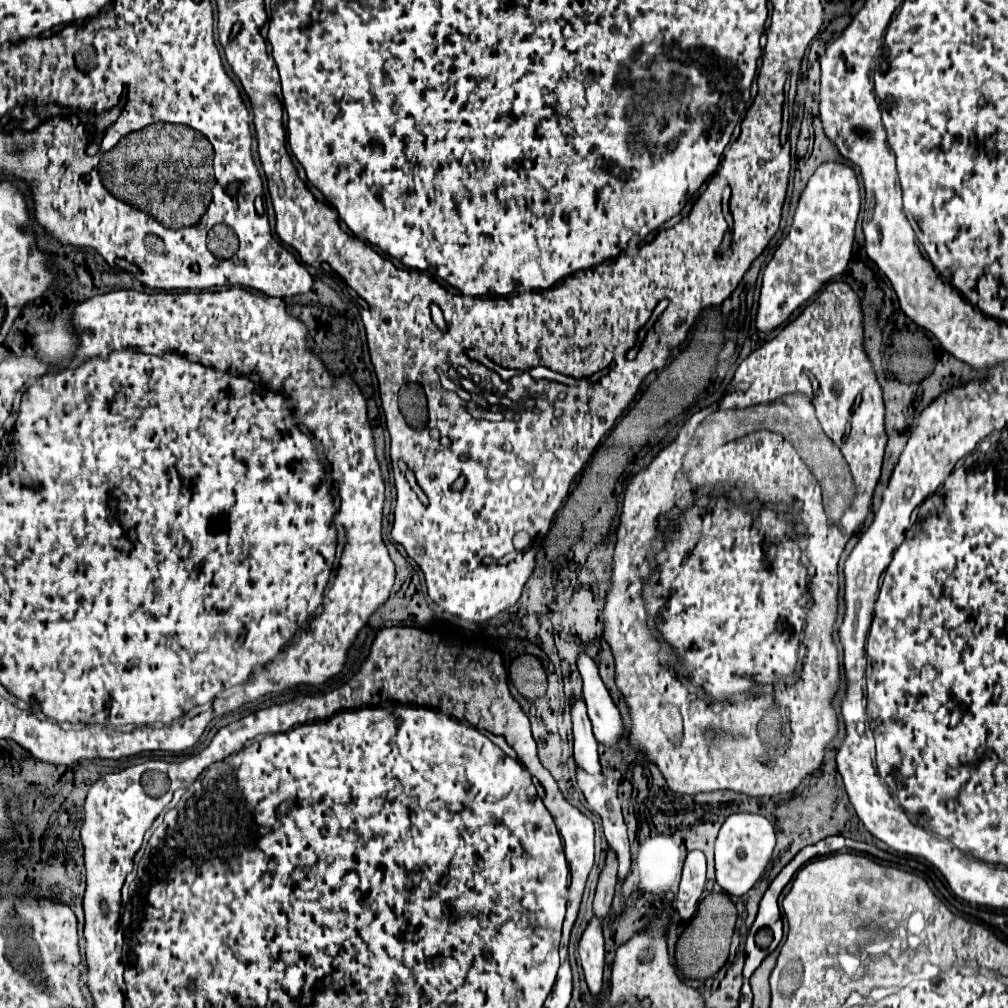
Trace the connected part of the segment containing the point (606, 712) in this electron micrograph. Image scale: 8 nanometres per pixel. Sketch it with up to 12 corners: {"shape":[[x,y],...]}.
{"shape":[[580,652],[576,666],[584,682],[594,736],[616,746],[622,718],[598,674]]}

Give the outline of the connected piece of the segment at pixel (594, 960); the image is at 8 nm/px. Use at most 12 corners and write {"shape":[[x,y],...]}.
{"shape":[[592,916],[578,946],[590,992],[602,988],[602,920]]}

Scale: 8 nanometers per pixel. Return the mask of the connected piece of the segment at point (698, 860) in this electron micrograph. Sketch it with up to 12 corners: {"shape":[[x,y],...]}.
{"shape":[[704,852],[684,862],[676,910],[690,920],[706,886]]}

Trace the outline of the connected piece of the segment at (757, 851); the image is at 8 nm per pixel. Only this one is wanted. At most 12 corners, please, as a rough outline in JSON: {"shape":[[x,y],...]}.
{"shape":[[726,818],[716,838],[716,882],[744,896],[776,846],[768,818]]}

